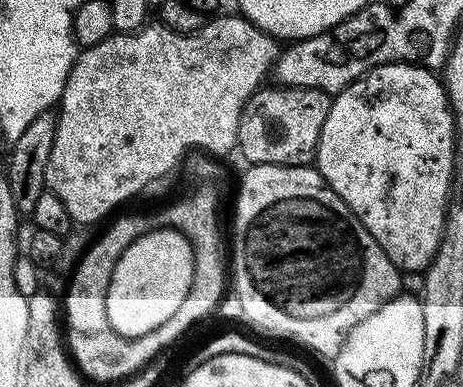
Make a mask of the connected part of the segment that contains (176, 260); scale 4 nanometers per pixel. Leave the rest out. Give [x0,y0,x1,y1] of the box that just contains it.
[107,228,193,338]

